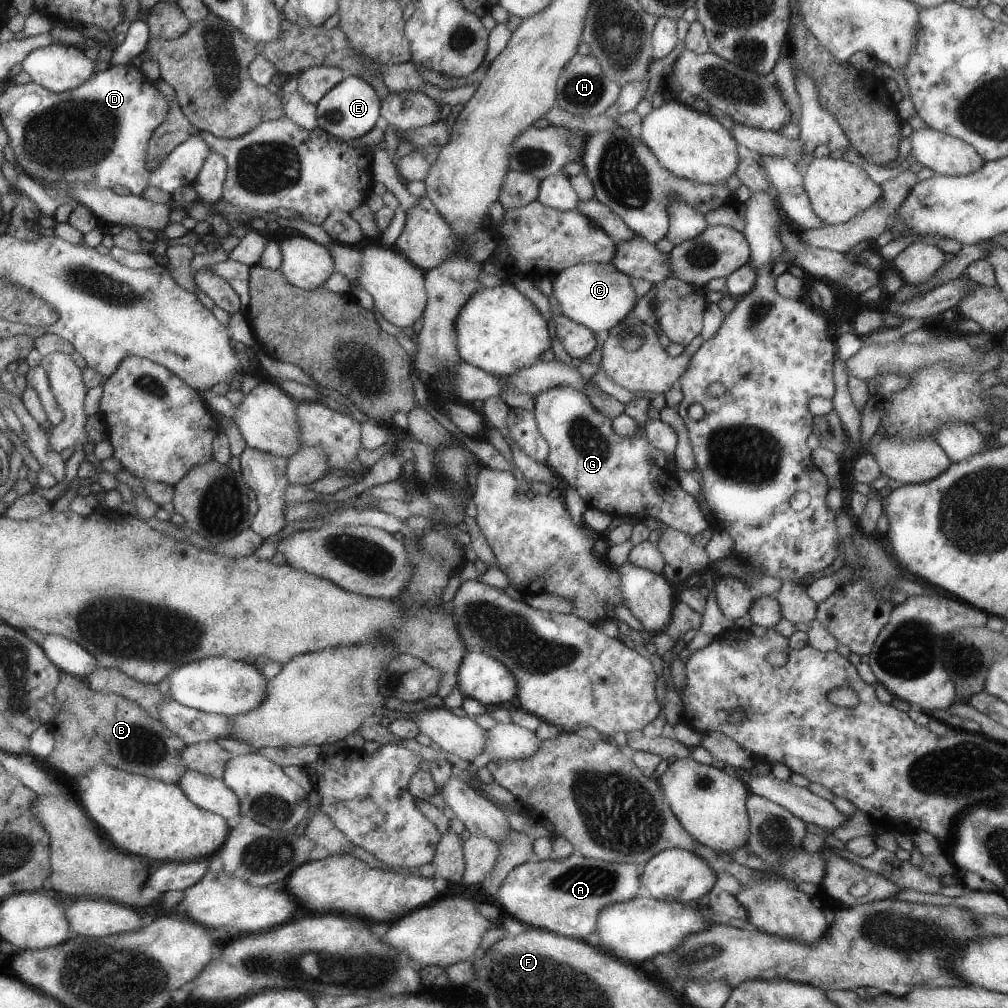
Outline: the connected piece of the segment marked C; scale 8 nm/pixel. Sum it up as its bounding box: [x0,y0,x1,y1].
[551,263,638,332]

